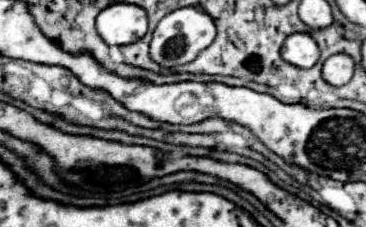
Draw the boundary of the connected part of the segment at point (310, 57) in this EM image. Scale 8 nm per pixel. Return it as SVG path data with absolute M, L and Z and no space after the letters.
M293 33L285 39L281 47L281 57L295 67L307 69L319 61L321 51L309 33Z

